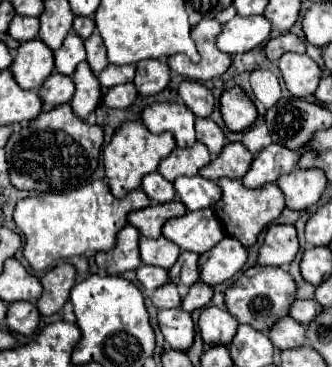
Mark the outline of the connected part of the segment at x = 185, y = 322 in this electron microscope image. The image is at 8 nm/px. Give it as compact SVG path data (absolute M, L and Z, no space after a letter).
M183 309L159 311L157 325L169 347L179 349L179 351L187 351L191 347L195 331L193 331L191 315L187 311L183 311Z

